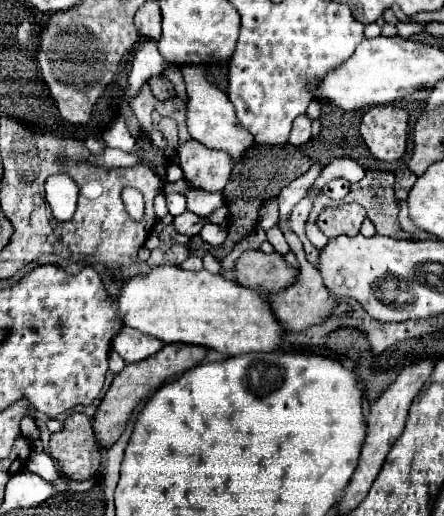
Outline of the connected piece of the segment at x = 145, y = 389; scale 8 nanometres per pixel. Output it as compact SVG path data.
M166 344L160 352L156 352L154 356L136 362L136 364L126 364L122 368L122 372L118 372L114 376L112 386L108 388L104 400L100 402L94 418L92 418L92 426L94 426L94 434L96 440L100 444L100 448L110 448L114 442L118 442L118 438L122 436L122 432L126 430L126 424L130 420L132 410L138 406L138 402L146 396L152 394L156 388L160 388L166 380L170 378L178 378L182 376L182 372L194 368L200 364L200 360L206 356L206 348L202 346L186 346L186 344Z

